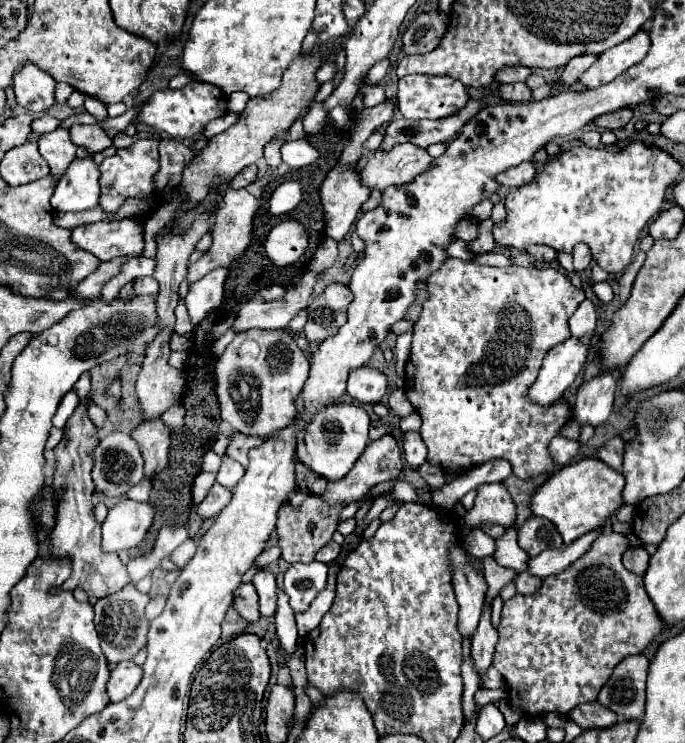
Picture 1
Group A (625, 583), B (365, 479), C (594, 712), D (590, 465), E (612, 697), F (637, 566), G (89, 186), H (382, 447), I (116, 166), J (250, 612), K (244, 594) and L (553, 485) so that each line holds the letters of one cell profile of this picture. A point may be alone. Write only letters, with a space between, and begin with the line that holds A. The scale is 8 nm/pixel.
A
B H
C
D L
E
F
G
I
J K

